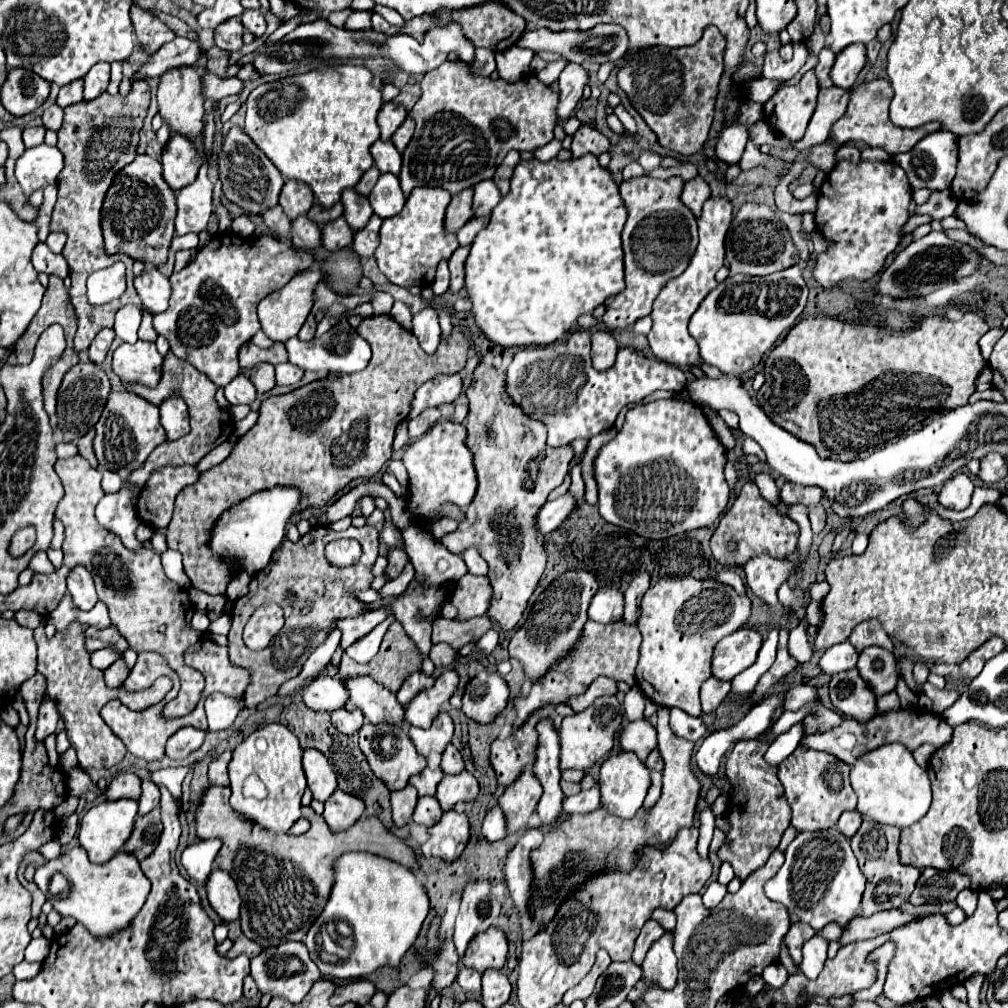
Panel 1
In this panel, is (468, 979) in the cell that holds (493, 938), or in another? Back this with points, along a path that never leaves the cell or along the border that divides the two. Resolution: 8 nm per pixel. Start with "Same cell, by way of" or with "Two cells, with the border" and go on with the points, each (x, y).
Two cells, with the border (461, 962), (467, 968), (474, 968), (477, 972), (482, 973)

